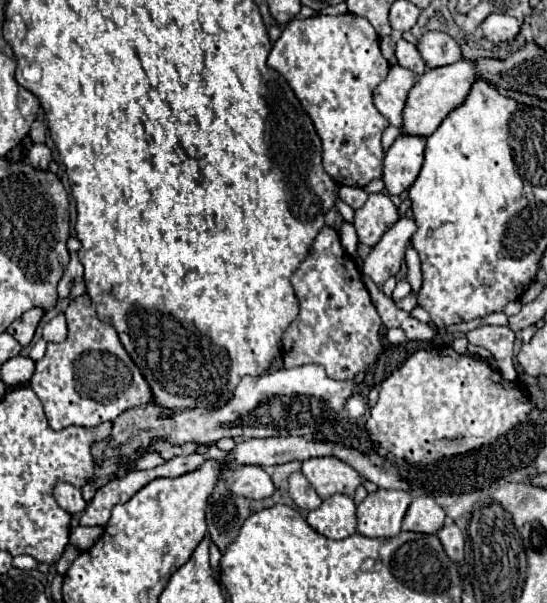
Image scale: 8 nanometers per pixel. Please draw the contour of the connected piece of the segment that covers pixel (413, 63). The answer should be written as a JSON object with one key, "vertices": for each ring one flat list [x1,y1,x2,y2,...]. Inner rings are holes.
{"vertices":[[397,41,397,49,395,49,395,57,399,61,401,67,411,69,415,75,425,73,425,61,419,57,419,51,415,45,407,43,407,41]]}

